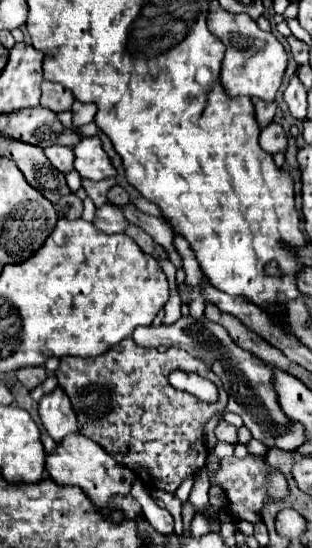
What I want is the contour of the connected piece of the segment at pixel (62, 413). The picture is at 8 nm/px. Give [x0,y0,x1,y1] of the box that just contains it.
[39,388,79,442]

